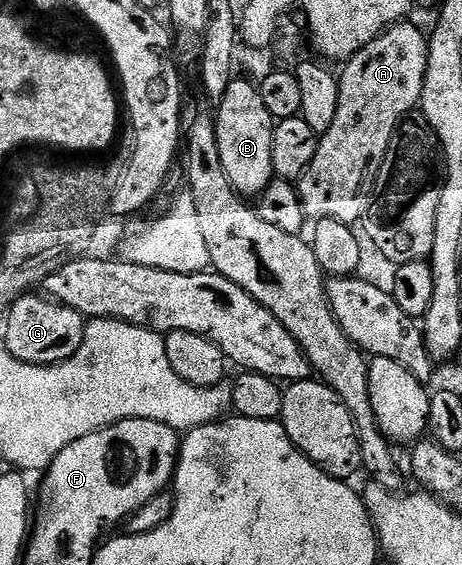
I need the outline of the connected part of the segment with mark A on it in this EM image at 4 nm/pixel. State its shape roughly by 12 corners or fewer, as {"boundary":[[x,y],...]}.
{"boundary":[[392,25],[344,62],[335,123],[296,186],[306,218],[368,214],[429,39]]}

